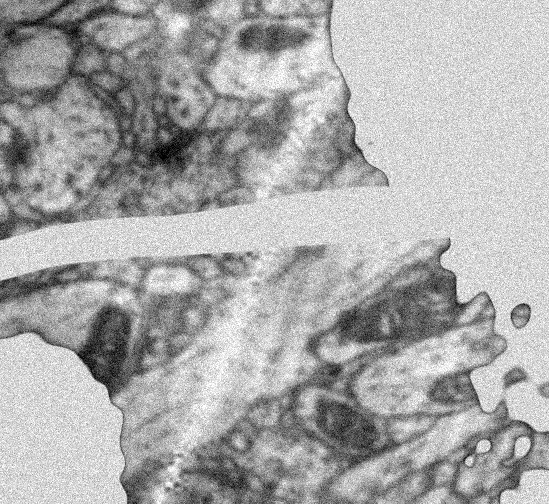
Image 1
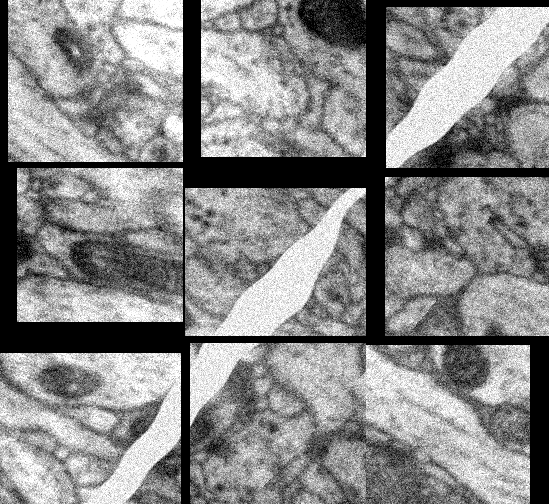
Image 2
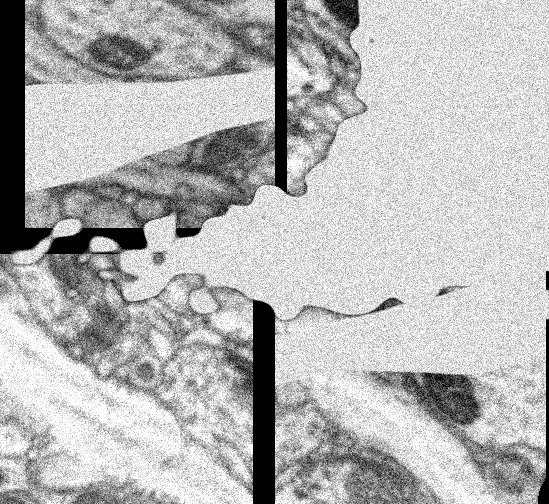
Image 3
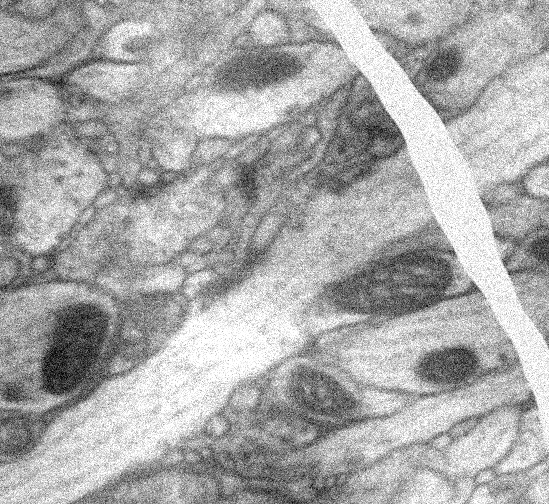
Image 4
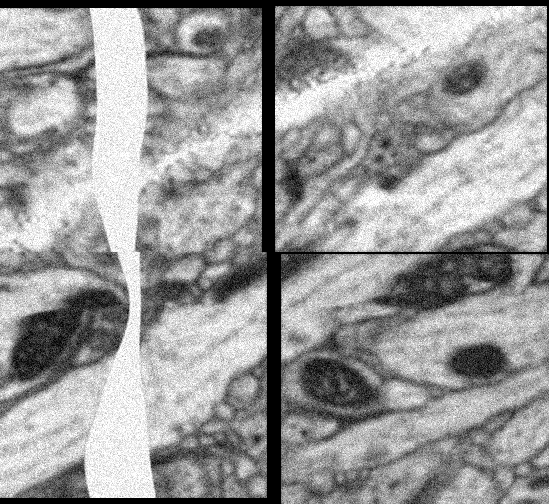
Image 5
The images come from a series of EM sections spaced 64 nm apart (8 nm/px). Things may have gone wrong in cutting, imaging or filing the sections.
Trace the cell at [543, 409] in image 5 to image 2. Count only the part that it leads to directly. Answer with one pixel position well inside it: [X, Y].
[41, 482]

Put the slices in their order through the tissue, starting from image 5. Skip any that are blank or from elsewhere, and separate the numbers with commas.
5, 4, 1, 3, 2

